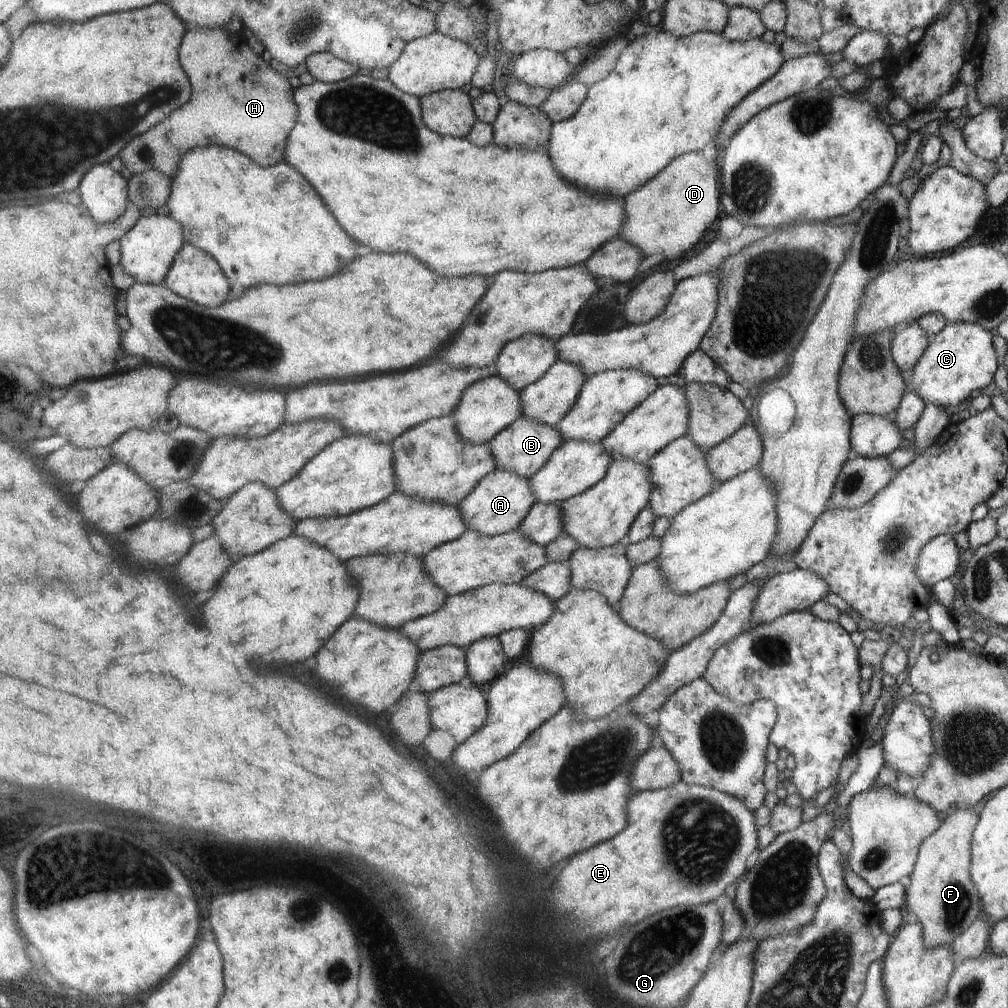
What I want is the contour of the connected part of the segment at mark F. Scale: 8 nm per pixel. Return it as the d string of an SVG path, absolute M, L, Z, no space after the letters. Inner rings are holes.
M954 808L943 818L941 826L921 842L917 851L909 886L904 888L905 912L911 911L919 924L925 948L949 946L973 920L981 915L979 895L969 878L971 835L978 816L968 808Z

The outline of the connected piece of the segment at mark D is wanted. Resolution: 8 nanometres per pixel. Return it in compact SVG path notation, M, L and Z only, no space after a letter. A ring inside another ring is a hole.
M703 150L684 154L624 198L626 220L618 236L637 246L644 257L661 254L665 260L675 260L703 238L703 230L719 214L719 198L721 184L717 162L713 158L707 160Z

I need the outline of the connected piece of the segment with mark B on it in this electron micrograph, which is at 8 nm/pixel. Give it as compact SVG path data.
M521 417L506 431L498 434L489 443L489 446L491 446L493 458L495 458L495 464L497 464L499 470L516 472L517 476L531 480L534 474L537 474L549 463L551 456L563 443L563 436L561 436L561 432L557 428Z

